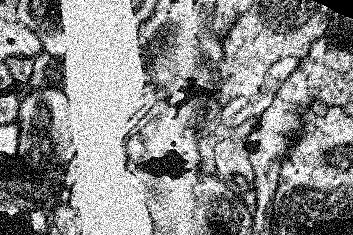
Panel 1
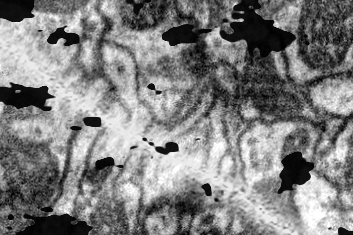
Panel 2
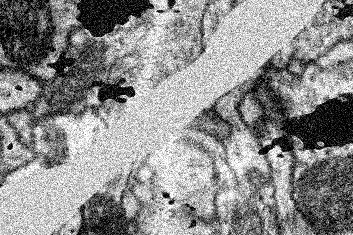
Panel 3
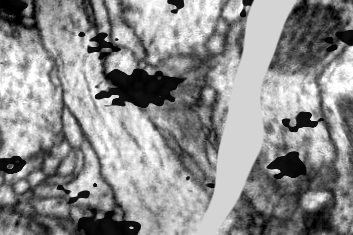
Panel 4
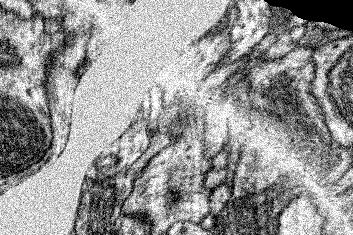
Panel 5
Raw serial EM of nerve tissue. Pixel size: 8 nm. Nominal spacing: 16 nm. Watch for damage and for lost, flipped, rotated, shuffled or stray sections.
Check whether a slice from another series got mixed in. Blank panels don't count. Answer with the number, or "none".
4

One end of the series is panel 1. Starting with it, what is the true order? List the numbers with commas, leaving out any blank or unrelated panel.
1, 5, 3, 2

